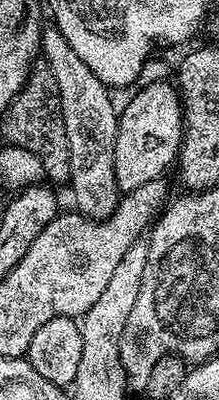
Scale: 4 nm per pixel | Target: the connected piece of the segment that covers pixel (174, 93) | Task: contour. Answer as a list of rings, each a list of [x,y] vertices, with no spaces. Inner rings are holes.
[[[155,78],[148,84],[141,85],[137,90],[138,93],[127,102],[126,105],[120,108],[118,112],[118,129],[116,130],[116,148],[115,148],[115,172],[116,182],[118,183],[123,193],[131,192],[136,190],[136,186],[144,186],[144,182],[152,182],[153,180],[159,179],[163,175],[162,171],[166,167],[173,165],[178,158],[178,147],[182,144],[182,97],[178,94],[178,89],[173,83],[165,84],[165,79]]]

